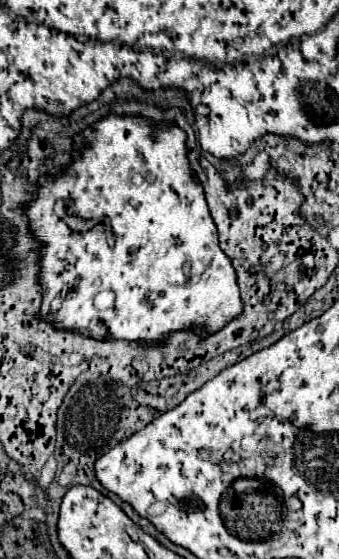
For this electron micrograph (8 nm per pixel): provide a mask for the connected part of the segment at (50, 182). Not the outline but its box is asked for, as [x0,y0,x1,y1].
[25,114,243,344]

